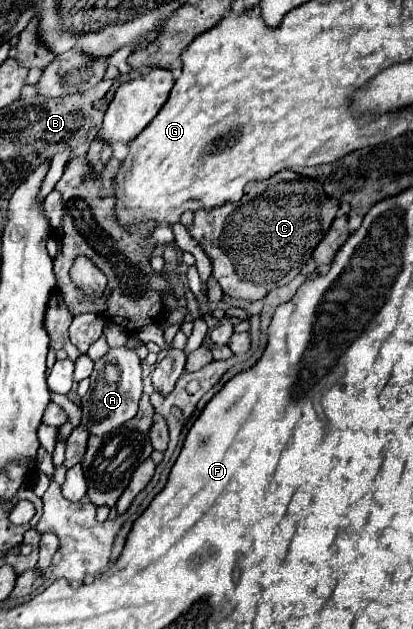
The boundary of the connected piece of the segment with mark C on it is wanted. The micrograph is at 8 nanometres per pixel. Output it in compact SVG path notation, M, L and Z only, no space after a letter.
M287 169L273 175L267 181L249 183L239 203L225 203L221 209L213 209L211 213L203 209L195 211L195 223L189 227L189 233L193 239L199 241L199 245L211 259L213 277L219 281L225 295L233 299L259 301L271 289L287 285L301 273L303 263L311 259L311 253L319 245L319 233L323 239L337 215L337 209L339 209L339 199L325 195L323 185L319 181L301 177L299 173Z

